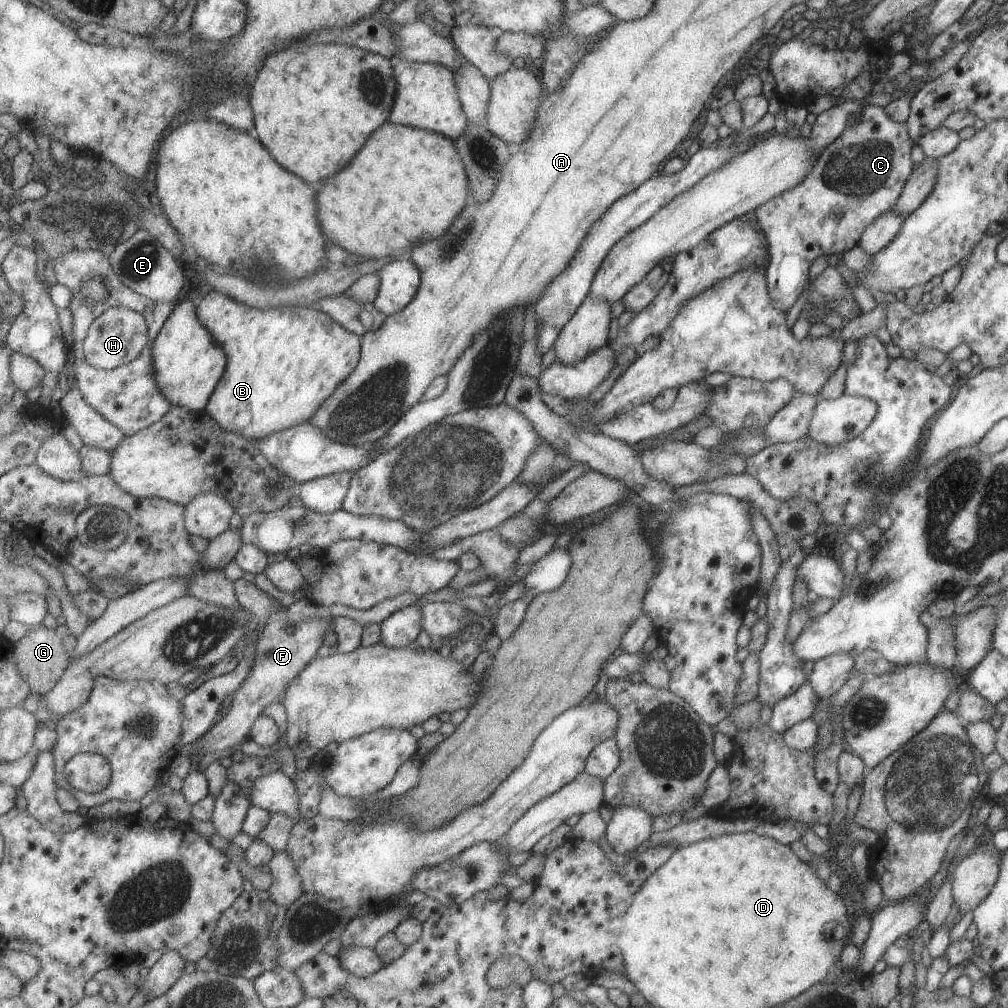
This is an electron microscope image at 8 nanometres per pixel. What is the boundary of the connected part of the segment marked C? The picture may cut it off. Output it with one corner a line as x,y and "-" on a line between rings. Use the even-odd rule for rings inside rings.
865,104
861,110
857,112
857,118
858,122
851,126
847,126
838,138
835,138
828,146
823,148
823,151
821,151
821,154
819,154
817,158
817,162
815,162
813,168
809,170
809,174
807,174
797,186
793,186
790,190
785,190
784,192
781,192
781,194
769,198
767,202
763,202
761,206
755,208
755,217
757,217
760,230
767,241
767,252
769,254
769,263
767,264
767,268
765,268
767,294
769,294
769,300
771,300
773,308
779,310
779,312
787,313
789,308
793,307
797,298
803,293
803,289
806,287
804,271
807,266
809,266
818,256
826,257
853,249
859,241
861,234
863,234
867,226
871,225
871,222
875,222
881,214
887,214
887,212
891,212
894,209
895,202
897,201
897,198
899,198
899,194
901,194
905,182
911,175
913,164
911,162
910,153
915,144
913,143
913,140
909,138
909,134
907,134
906,124
893,122
893,120
885,114
884,108
872,106
871,104

